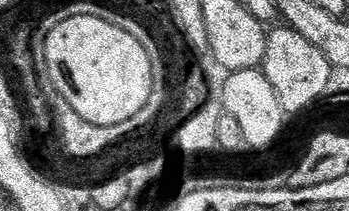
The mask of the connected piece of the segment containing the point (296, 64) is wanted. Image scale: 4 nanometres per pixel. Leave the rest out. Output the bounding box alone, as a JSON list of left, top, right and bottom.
[260,25,332,111]

